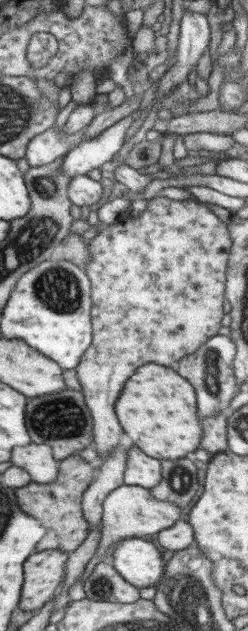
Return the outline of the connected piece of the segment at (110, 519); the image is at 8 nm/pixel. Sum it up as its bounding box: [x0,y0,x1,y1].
[80,484,181,580]

